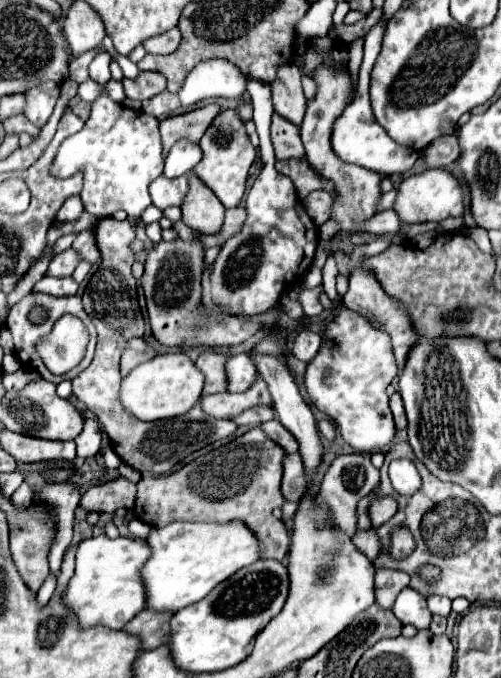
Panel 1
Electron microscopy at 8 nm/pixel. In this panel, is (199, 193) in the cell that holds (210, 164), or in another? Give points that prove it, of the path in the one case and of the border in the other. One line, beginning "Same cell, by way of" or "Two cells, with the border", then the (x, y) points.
Two cells, with the border (191, 173), (194, 173), (199, 178), (199, 181), (206, 184), (227, 209)

